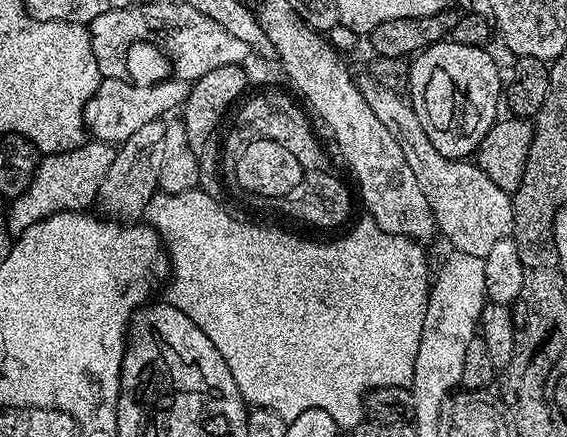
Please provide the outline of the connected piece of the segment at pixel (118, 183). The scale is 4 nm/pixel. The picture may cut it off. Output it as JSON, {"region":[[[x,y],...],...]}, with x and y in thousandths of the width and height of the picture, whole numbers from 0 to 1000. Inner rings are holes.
{"region":[[[289,275],[252,281],[238,309],[205,334],[203,368],[190,384],[187,407],[182,410],[175,439],[175,467],[187,478],[183,485],[199,501],[242,501],[257,485],[263,458],[279,439],[282,419],[279,398],[279,364],[284,352]],[[220,497],[220,499],[213,499]]]}

